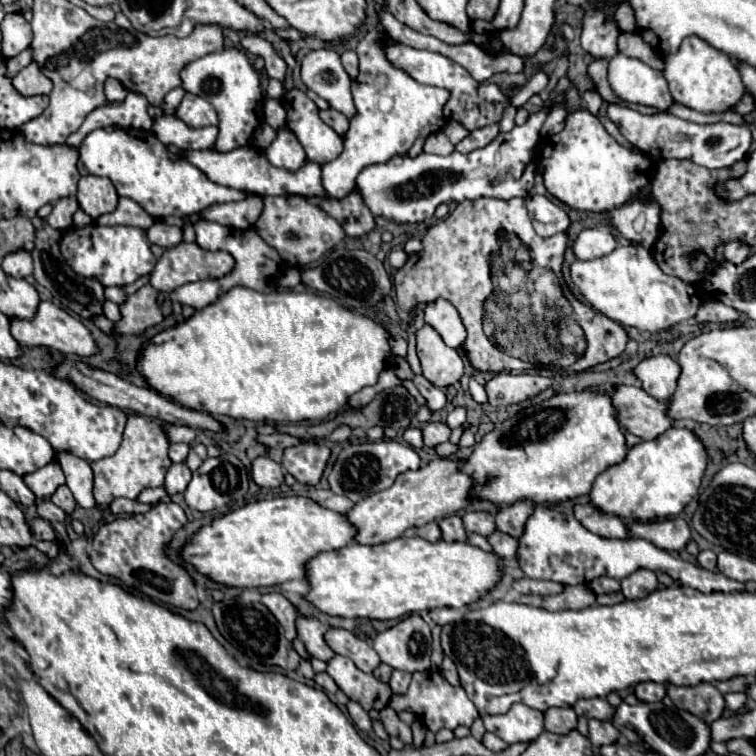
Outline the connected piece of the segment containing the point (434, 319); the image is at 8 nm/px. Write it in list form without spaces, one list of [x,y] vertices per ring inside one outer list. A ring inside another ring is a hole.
[[[437,299],[425,307],[425,323],[429,323],[449,347],[461,349],[467,339],[467,329],[459,317],[459,311],[447,301]]]

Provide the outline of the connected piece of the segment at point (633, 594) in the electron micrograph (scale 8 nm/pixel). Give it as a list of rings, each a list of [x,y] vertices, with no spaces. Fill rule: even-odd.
[[[639,569],[635,573],[631,573],[629,577],[621,579],[621,591],[627,599],[641,599],[647,597],[651,591],[655,591],[659,587],[657,575],[649,569]]]

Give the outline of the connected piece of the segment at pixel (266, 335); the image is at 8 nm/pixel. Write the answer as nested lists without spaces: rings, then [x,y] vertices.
[[[235,287],[219,297],[215,305],[199,309],[175,329],[149,339],[141,351],[137,369],[153,389],[195,411],[273,423],[317,421],[343,409],[347,399],[363,387],[377,383],[387,363],[391,365],[393,353],[389,339],[391,333],[385,327],[329,297],[307,291],[259,293],[247,287]]]

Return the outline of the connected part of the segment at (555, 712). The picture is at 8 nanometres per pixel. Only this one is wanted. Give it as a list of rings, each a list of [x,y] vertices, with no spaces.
[[[551,707],[545,711],[545,729],[555,735],[567,735],[577,729],[577,713],[571,707]]]

